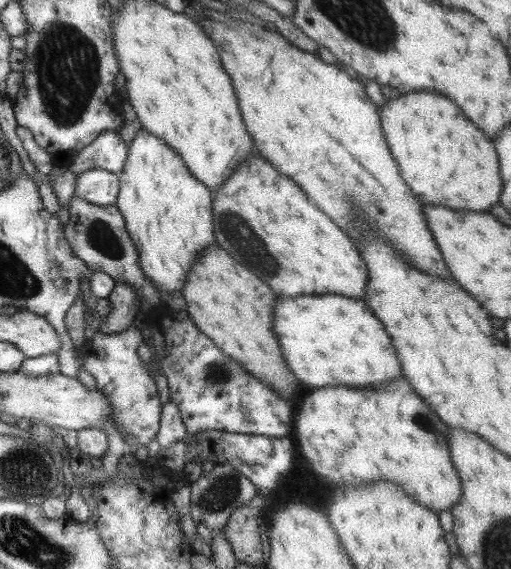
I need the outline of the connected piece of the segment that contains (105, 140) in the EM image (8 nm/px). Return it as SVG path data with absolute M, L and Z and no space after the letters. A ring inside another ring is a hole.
M101 132L91 144L84 146L74 157L67 170L81 174L85 170L103 169L117 174L127 158L127 146L118 133Z

